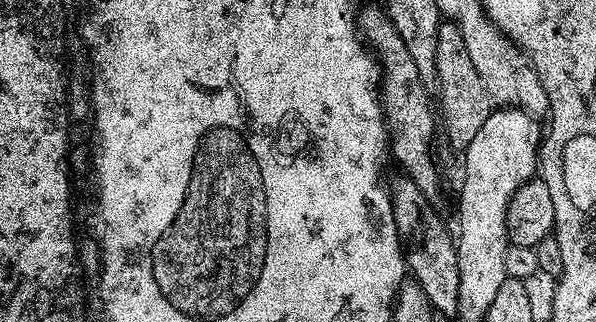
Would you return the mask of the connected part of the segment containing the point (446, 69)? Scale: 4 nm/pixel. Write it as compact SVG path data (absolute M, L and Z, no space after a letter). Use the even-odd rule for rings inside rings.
M449 21L439 22L436 33L436 73L438 85L436 94L442 98L440 107L440 127L446 130L446 139L458 150L465 152L468 145L480 133L480 125L488 121L492 104L488 93L484 89L484 81L476 74L476 68L468 58L468 48L464 46L464 37L460 34L457 23Z

